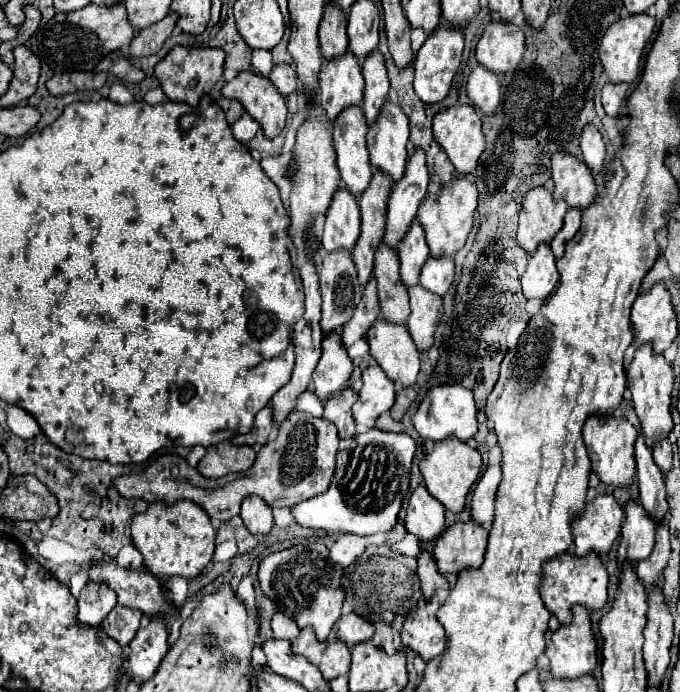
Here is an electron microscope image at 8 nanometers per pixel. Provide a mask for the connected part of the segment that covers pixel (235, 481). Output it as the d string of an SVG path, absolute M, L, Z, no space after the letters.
M290 412L286 420L278 426L278 432L272 440L264 444L258 452L252 472L232 474L226 478L226 484L212 484L204 476L200 476L182 456L164 454L156 458L142 474L120 476L114 480L118 492L126 498L142 498L146 502L164 502L174 504L174 500L192 500L200 508L206 510L210 518L220 522L230 520L240 512L240 504L244 496L256 494L270 508L292 508L298 502L304 502L312 496L324 494L330 486L336 466L338 452L338 432L336 426L324 418L314 418L304 412Z

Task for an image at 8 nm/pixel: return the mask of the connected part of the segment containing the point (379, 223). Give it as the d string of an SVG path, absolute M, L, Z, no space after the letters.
M374 172L370 186L362 196L358 196L362 232L352 250L352 258L358 268L358 280L362 286L366 286L366 280L372 276L374 252L384 236L384 212L386 212L390 188L392 188L392 178L386 176L384 172Z

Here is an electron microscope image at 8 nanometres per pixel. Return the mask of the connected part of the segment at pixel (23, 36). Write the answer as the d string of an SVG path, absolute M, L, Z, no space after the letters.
M34 6L24 8L24 14L26 14L26 20L24 20L24 24L18 28L18 36L20 36L20 38L16 38L18 42L20 42L20 40L28 40L28 38L36 32L36 28L38 28L38 24L40 24L40 20L42 20L42 14L40 14Z

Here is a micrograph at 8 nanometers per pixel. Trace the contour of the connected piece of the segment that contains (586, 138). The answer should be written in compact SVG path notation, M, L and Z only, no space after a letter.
M586 124L580 132L580 150L582 150L582 158L584 162L592 168L592 170L600 170L604 164L604 156L606 156L606 148L602 142L602 136L598 132L596 126Z

